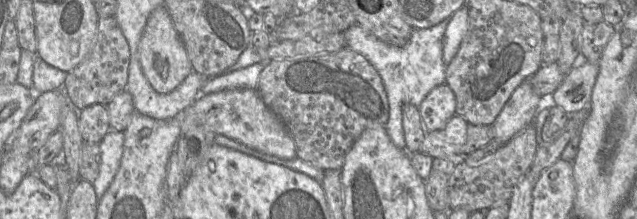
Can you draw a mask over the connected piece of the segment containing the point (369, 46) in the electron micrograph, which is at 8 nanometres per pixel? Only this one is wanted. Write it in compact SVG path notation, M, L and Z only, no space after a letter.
M447 19L430 28L413 29L410 39L404 46L385 43L357 24L350 26L344 35L345 48L363 55L383 81L389 104L389 118L385 129L392 143L401 150L405 150L402 107L405 104L418 107L431 90L446 81L443 39L448 22Z

